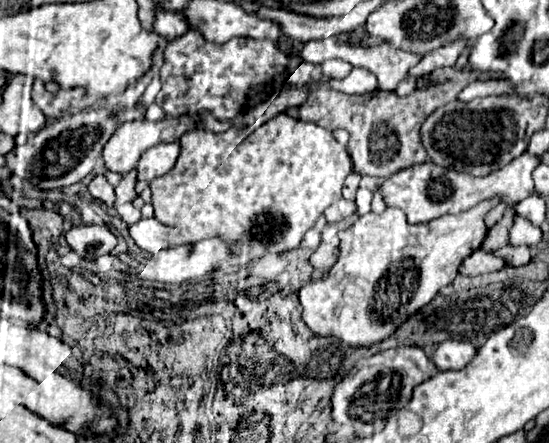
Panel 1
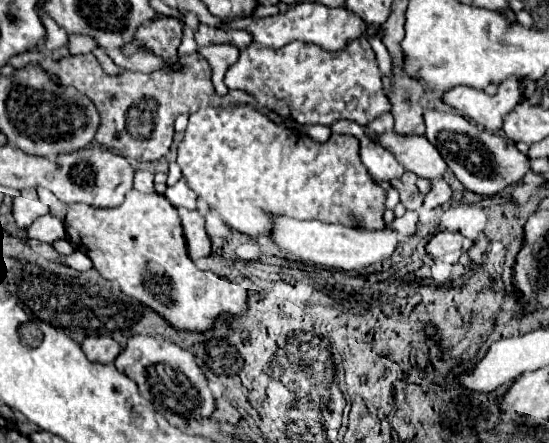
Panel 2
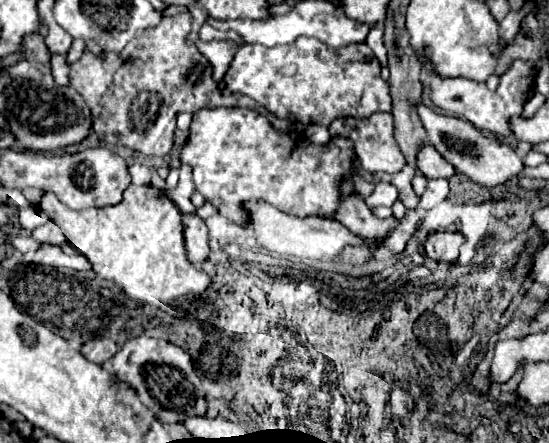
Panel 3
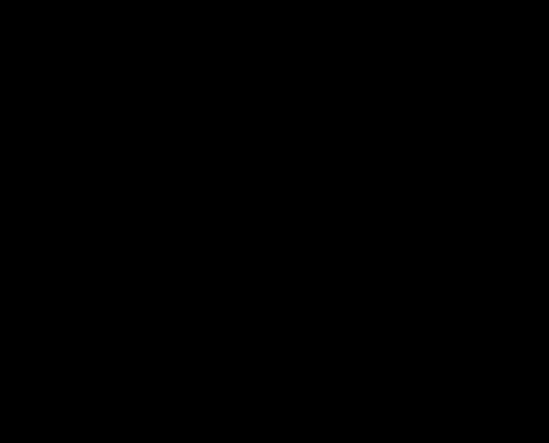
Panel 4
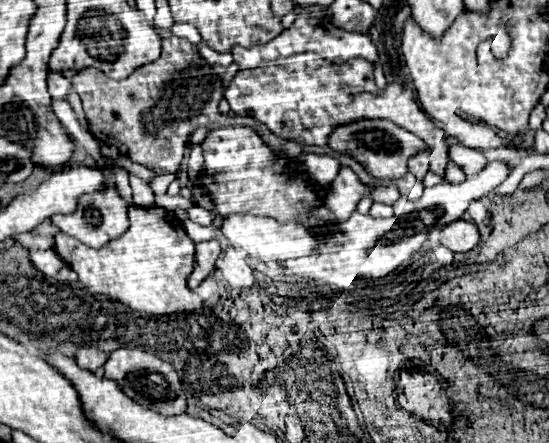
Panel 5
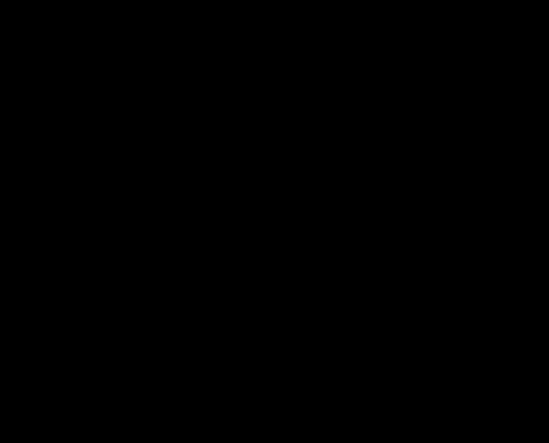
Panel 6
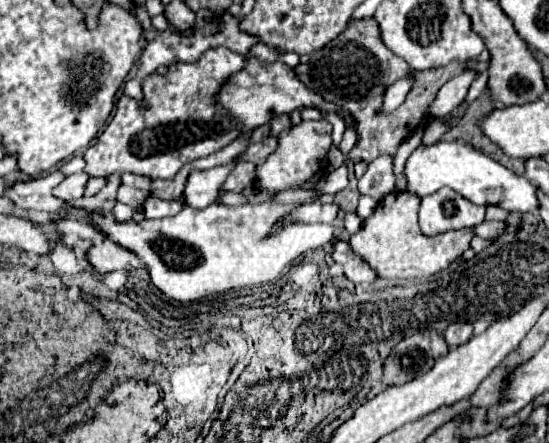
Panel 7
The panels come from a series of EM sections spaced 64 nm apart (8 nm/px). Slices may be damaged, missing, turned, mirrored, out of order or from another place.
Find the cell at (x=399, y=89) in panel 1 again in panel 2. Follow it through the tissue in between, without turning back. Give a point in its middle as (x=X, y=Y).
(x=109, y=66)

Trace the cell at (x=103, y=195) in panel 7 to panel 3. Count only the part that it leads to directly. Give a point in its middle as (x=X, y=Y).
(x=405, y=70)

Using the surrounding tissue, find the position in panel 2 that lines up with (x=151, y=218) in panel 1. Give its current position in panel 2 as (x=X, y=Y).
(x=392, y=224)

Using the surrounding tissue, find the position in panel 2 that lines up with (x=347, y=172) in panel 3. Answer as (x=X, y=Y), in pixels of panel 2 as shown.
(x=346, y=174)

